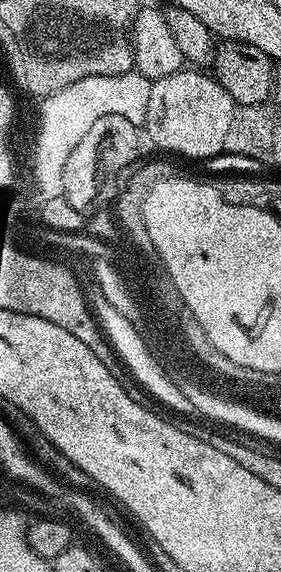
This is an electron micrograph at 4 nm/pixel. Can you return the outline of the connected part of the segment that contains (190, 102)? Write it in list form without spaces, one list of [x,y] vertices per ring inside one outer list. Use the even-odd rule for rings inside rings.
[[[188,68],[153,81],[144,132],[162,150],[207,160],[224,152],[235,109],[235,100],[230,98],[229,92],[215,77]]]

